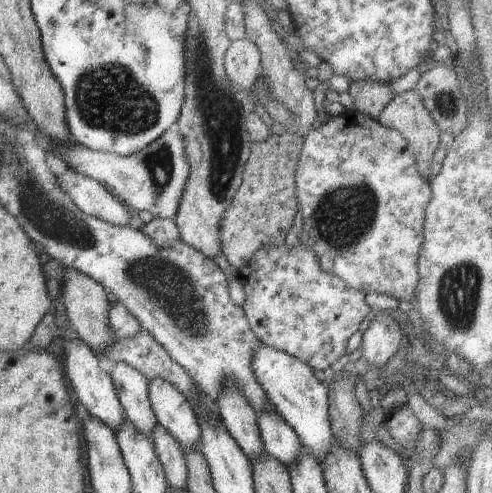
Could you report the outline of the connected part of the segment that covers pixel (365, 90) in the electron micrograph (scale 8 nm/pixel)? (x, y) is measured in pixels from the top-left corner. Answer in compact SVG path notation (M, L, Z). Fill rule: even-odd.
M374 81L352 82L347 90L354 101L352 109L377 120L380 111L396 96L389 85Z

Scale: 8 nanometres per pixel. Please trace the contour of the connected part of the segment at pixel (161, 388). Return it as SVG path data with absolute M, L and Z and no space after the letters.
M163 378L149 380L148 392L157 422L181 444L182 449L198 450L199 418L189 400Z

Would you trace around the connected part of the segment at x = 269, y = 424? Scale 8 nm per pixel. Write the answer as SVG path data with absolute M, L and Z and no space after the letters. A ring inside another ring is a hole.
M255 411L264 452L287 467L299 457L303 446L296 431L274 411Z

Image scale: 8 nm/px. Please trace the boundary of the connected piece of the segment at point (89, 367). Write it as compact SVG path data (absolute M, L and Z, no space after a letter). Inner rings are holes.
M80 338L74 340L66 339L66 342L64 342L64 354L63 372L66 372L67 379L70 380L70 386L76 392L76 396L78 396L80 402L82 402L92 417L100 419L115 434L120 423L123 423L125 414L111 376L100 366L98 356Z

